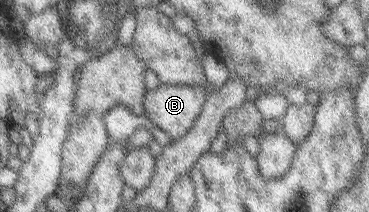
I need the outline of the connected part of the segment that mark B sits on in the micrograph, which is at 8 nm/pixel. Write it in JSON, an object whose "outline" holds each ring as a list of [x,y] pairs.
{"outline":[[[159,84],[142,95],[142,108],[152,125],[172,141],[189,131],[205,98],[201,87]]]}

